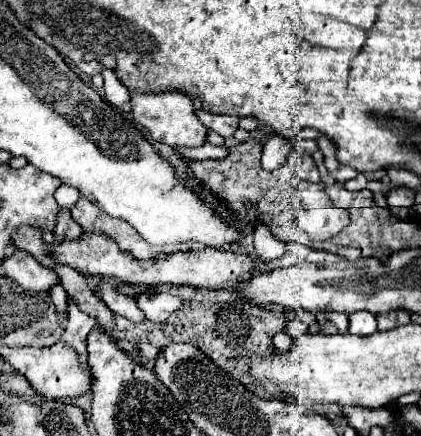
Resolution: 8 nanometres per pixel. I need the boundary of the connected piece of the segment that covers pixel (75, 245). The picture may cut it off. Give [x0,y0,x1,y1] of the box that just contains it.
[51,232,253,288]

